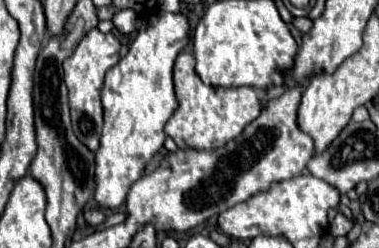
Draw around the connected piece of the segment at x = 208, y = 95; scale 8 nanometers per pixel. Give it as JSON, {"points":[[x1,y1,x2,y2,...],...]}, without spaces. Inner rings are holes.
{"points":[[187,51,179,53,175,61,173,79,175,79,175,93,179,99,179,107,167,121,165,133,179,147,193,147,193,149,223,147,227,141,241,135,241,131,261,113,261,101,253,87,223,89,223,87,205,85,195,73,195,57]]}

